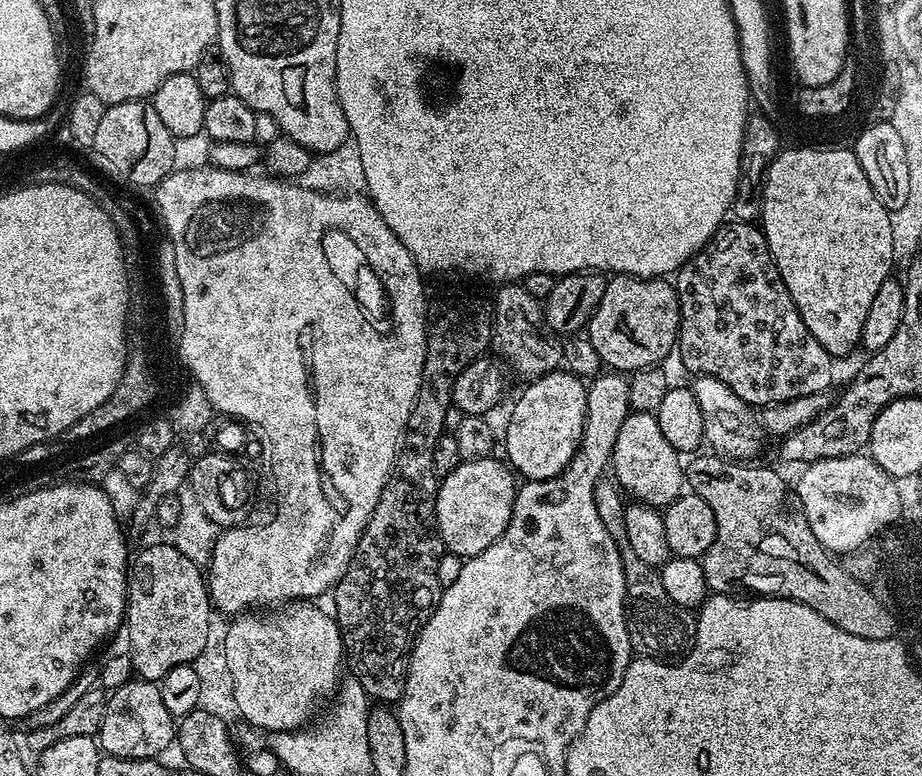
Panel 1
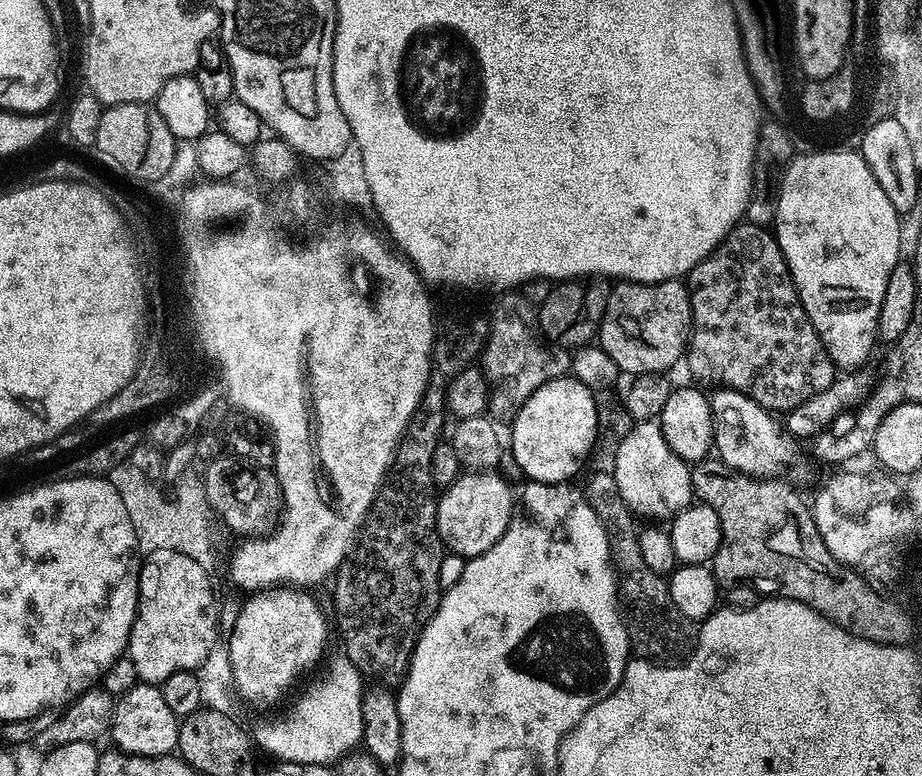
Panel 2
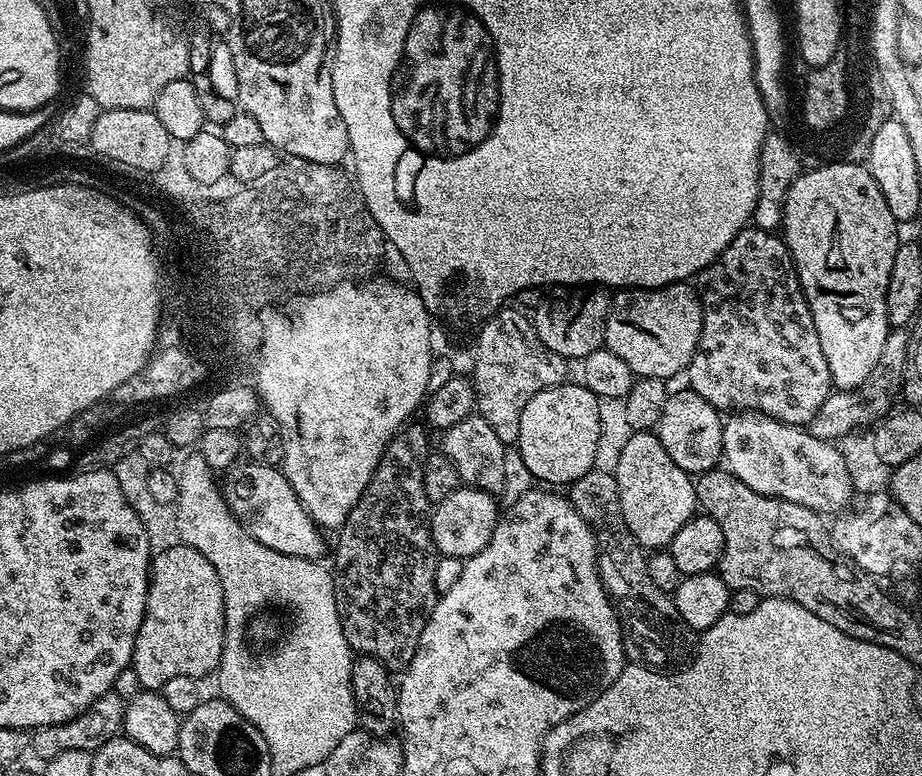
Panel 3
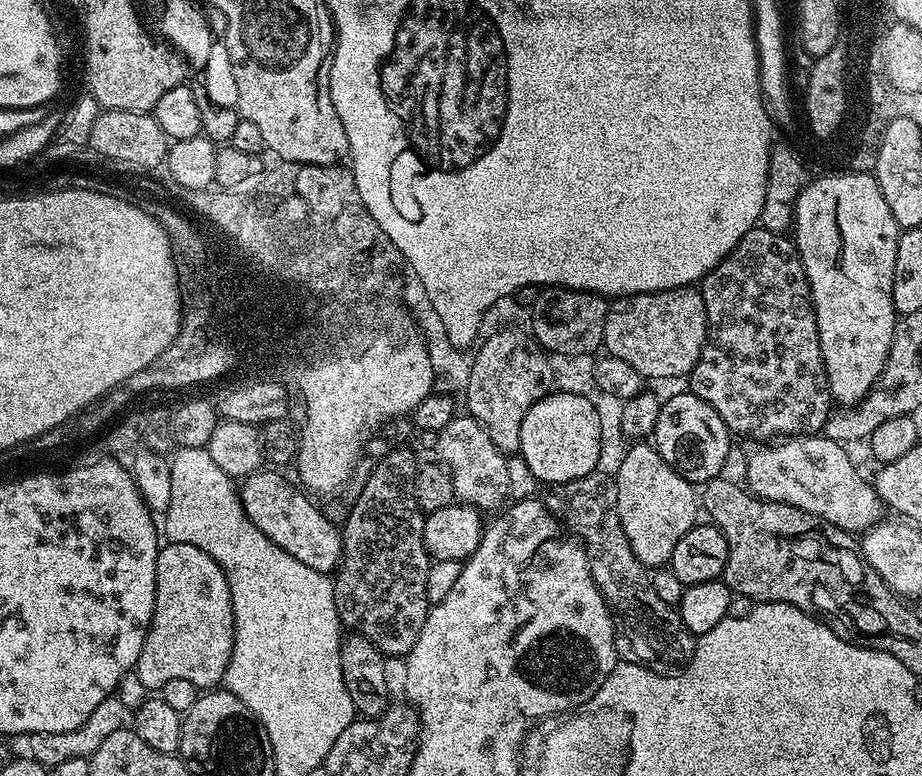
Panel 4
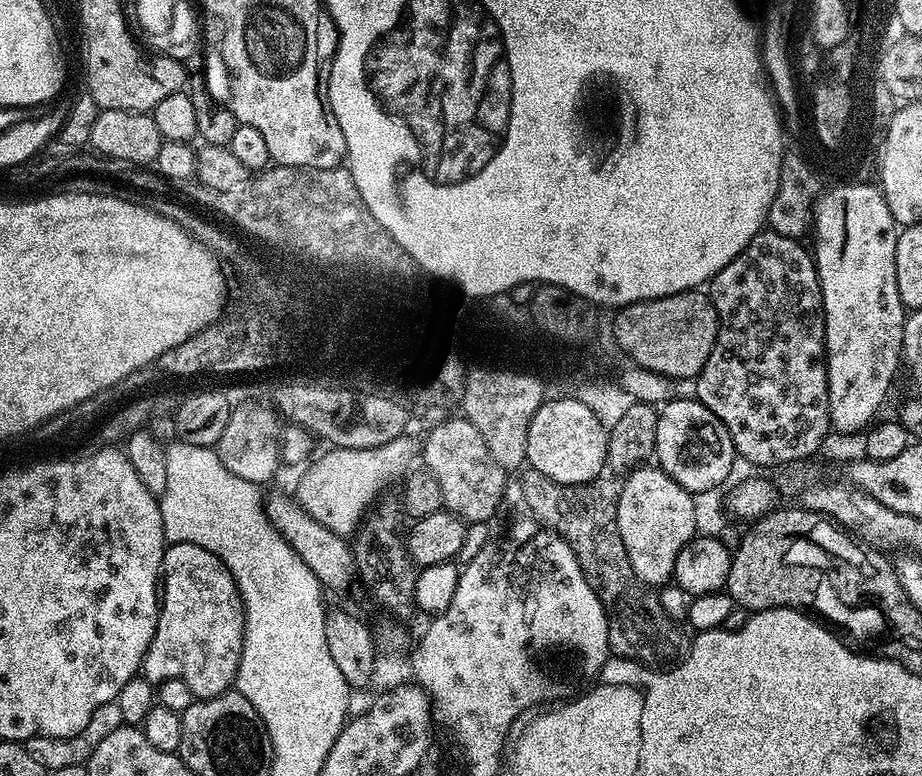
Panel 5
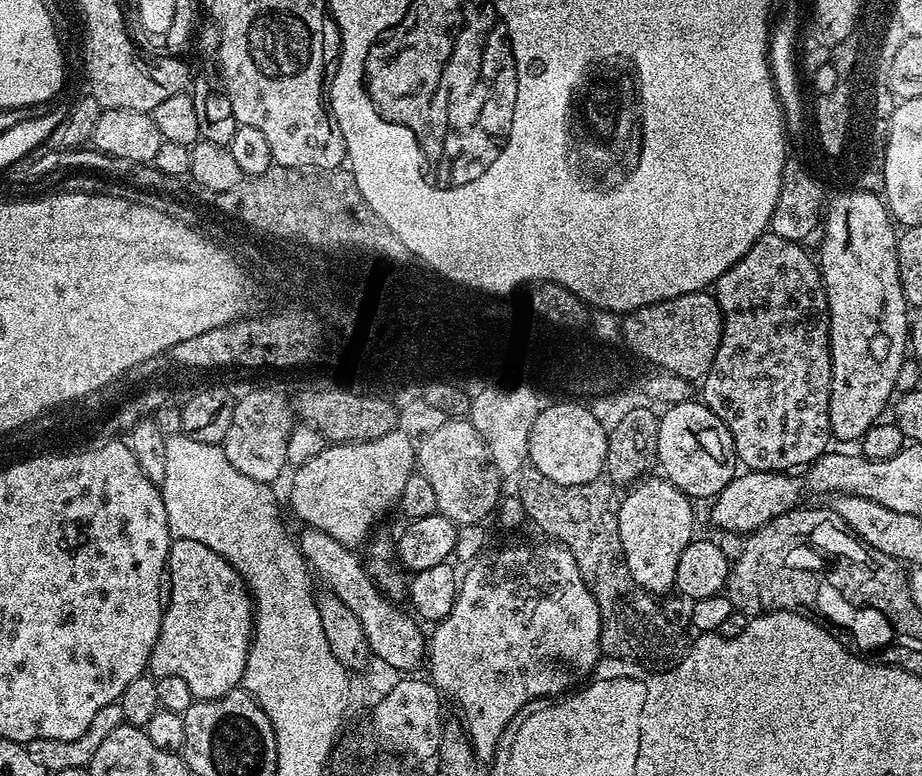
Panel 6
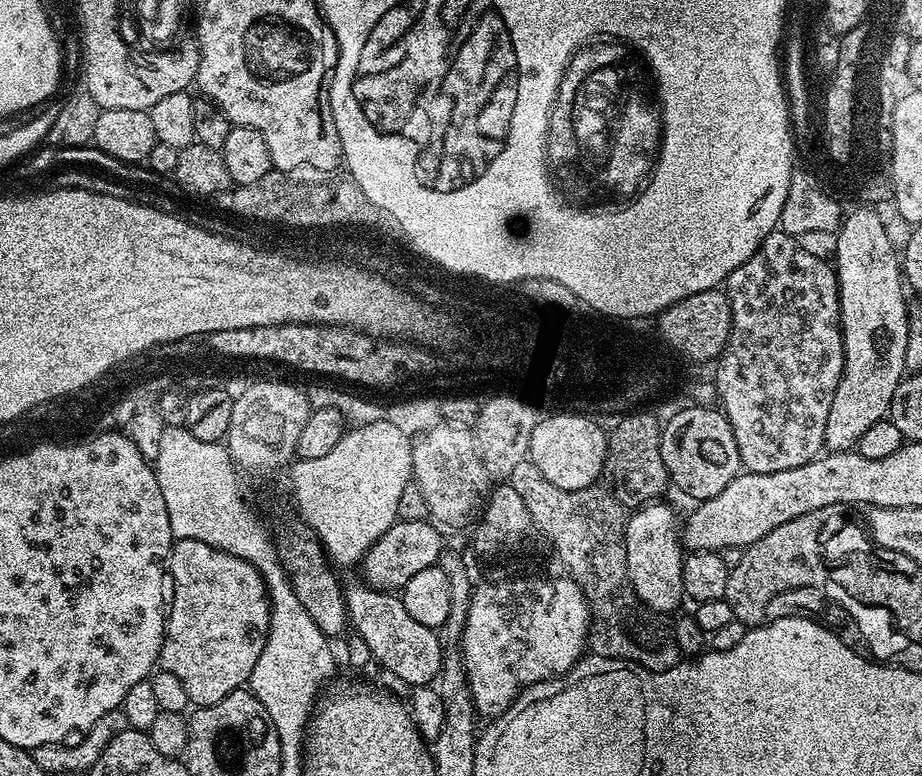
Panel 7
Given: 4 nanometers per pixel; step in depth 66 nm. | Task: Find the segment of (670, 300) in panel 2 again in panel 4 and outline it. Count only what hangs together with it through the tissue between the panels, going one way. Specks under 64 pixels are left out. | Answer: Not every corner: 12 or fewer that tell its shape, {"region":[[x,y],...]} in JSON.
{"region":[[699,287],[621,296],[603,347],[641,378],[687,377],[708,341]]}

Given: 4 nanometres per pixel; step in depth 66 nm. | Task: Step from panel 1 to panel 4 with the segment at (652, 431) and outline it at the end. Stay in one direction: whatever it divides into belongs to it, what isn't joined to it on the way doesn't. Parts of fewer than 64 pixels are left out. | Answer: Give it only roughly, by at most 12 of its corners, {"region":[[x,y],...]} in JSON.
{"region":[[651,443],[614,477],[638,562],[671,561],[698,492]]}

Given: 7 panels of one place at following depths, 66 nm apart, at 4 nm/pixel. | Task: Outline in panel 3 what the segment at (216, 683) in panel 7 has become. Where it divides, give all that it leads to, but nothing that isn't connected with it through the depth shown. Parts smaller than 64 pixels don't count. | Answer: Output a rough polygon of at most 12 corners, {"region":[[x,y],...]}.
{"region":[[189,544],[151,557],[141,689],[220,667],[224,595]]}

